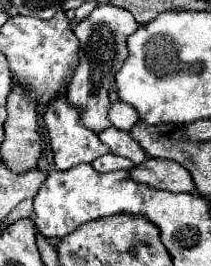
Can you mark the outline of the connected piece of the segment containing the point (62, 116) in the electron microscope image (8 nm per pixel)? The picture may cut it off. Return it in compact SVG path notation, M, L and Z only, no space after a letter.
M62 96L62 98L56 98L54 102L48 104L46 112L44 112L44 122L46 122L46 128L48 128L48 136L50 136L50 146L52 146L52 152L54 152L54 168L64 172L64 170L70 170L78 164L90 164L94 162L96 158L108 154L108 146L104 146L98 136L84 128L80 124L80 114L76 112L74 106L68 104L68 100Z

